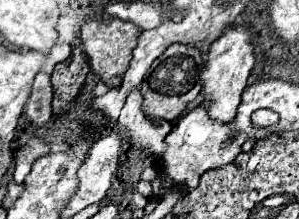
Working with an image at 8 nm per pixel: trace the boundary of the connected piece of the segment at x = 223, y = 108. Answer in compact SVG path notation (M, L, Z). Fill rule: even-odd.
M236 25L236 27L228 27L212 45L210 45L210 53L208 53L208 61L202 69L202 93L206 97L206 101L210 101L210 117L214 117L216 121L232 121L236 115L236 109L240 105L240 95L248 85L248 75L254 67L254 47L252 47L252 39L250 39L250 31L246 25Z

